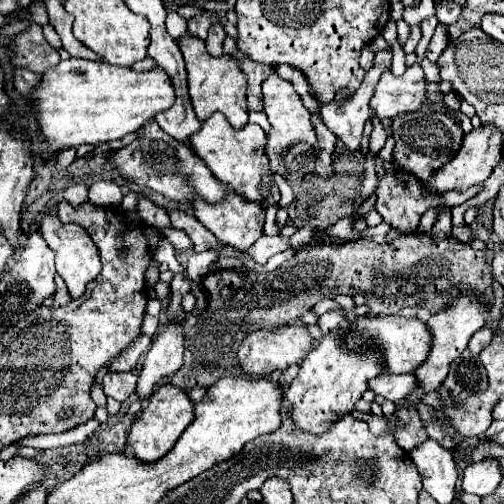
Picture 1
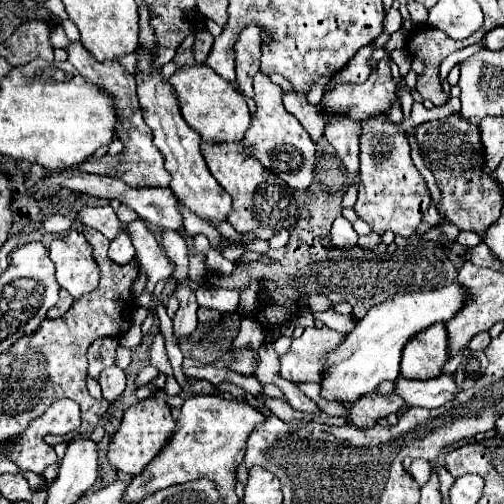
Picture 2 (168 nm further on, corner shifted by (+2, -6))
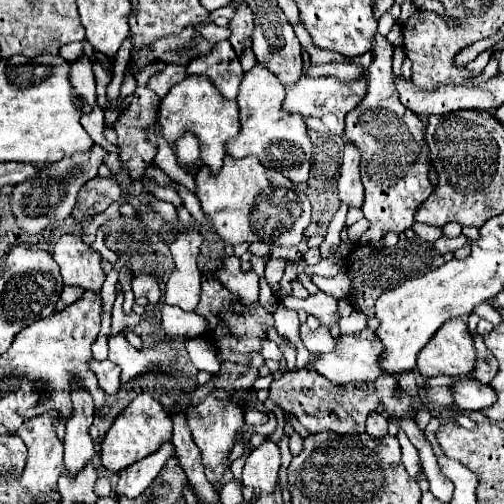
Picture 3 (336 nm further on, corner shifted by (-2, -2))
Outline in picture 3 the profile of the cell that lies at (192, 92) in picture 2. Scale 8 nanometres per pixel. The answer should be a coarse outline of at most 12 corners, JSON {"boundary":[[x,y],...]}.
{"boundary":[[189,75],[161,99],[167,143],[185,131],[219,173],[241,129],[237,103],[207,75]]}

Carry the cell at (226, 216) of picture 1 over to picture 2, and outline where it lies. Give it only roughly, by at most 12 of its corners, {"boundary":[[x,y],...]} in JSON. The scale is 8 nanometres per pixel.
{"boundary":[[139,5],[143,117],[169,187],[201,219],[225,221],[231,197],[207,171],[171,85],[151,73],[157,41]]}

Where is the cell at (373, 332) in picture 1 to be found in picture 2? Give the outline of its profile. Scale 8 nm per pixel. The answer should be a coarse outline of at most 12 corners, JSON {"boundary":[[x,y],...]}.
{"boundary":[[445,323],[403,349],[405,379],[433,379],[449,361]]}

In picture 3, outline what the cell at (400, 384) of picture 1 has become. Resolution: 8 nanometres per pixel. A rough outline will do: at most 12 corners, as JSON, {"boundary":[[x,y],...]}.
{"boundary":[[469,377],[451,383],[461,411],[481,411],[495,403],[495,391]]}

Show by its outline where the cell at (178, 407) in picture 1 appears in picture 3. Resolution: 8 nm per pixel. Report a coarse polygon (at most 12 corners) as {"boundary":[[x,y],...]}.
{"boundary":[[141,393],[101,441],[119,473],[171,441],[169,411]]}

